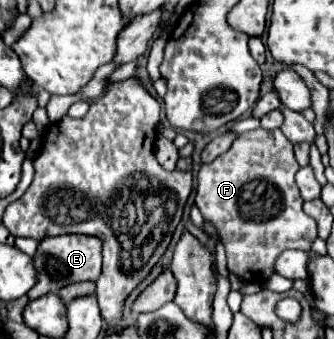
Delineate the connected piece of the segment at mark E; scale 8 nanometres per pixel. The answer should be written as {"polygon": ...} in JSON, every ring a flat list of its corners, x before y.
{"polygon":[[63,234,63,236,49,236,39,242,37,254,33,256,39,272,37,286,27,294,29,300,45,296,49,292,59,292,63,286,73,282,95,282,101,274,101,238,85,236,85,234]]}

